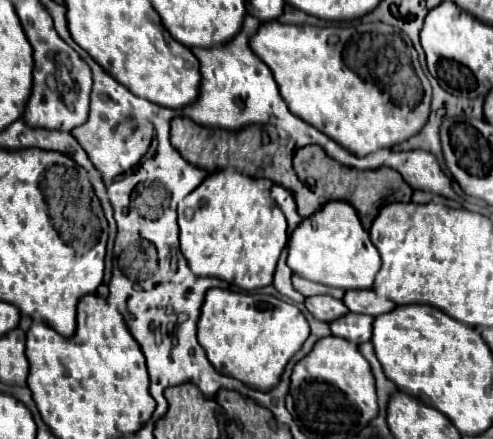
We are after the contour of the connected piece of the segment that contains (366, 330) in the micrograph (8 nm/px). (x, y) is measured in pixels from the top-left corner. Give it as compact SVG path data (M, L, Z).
M349 313L343 315L341 319L333 321L331 325L331 333L335 337L347 339L355 345L367 343L371 341L371 331L373 331L373 317L371 315L359 315L359 313Z

